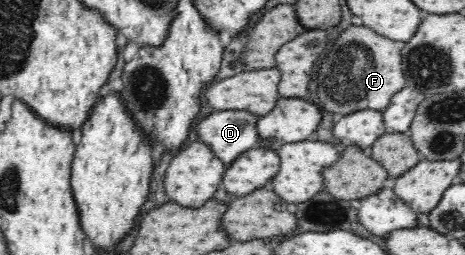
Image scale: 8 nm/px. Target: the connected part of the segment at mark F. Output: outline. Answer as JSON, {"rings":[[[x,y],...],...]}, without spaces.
{"rings":[[[352,24],[338,39],[336,43],[330,47],[328,55],[322,55],[322,61],[318,65],[318,73],[316,73],[316,93],[318,99],[322,103],[322,107],[330,113],[354,113],[356,109],[381,111],[383,112],[395,93],[398,93],[404,86],[408,85],[406,70],[401,65],[403,62],[402,48],[404,43],[388,39],[372,28],[366,26],[355,26]]]}

